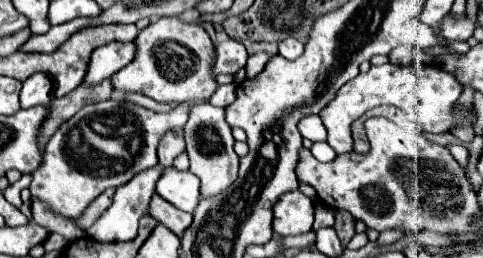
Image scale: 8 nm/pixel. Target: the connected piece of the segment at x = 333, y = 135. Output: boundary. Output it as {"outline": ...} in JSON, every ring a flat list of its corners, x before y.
{"outline":[[381,64,381,66,371,66,367,74,359,74,355,80,347,82,323,108,319,114,325,128,327,128,327,142,337,154,351,152,351,124,363,116,367,110,375,106,397,106,405,114,413,116,415,122,425,130,433,134,441,132,451,132,451,128,457,126,457,118,453,116,453,110,457,106,457,100,461,96,463,86,457,82,457,78,443,70,443,68,417,68,413,65,397,66,397,64]]}

